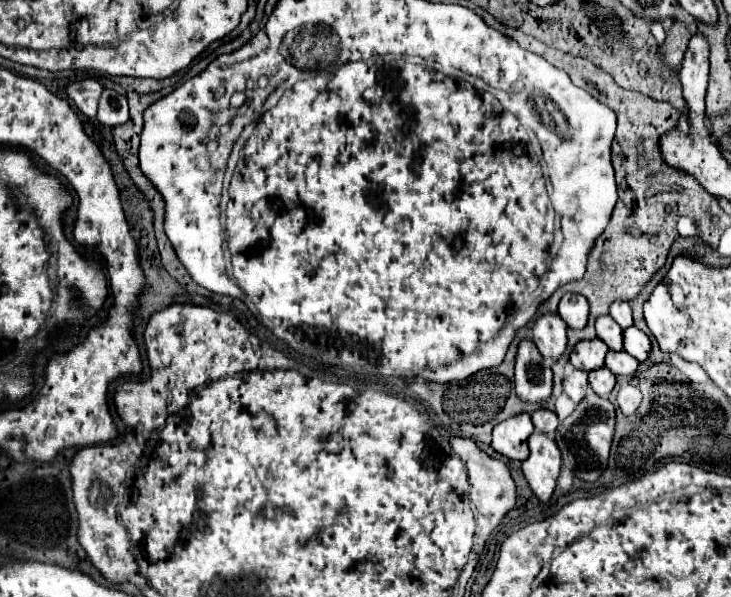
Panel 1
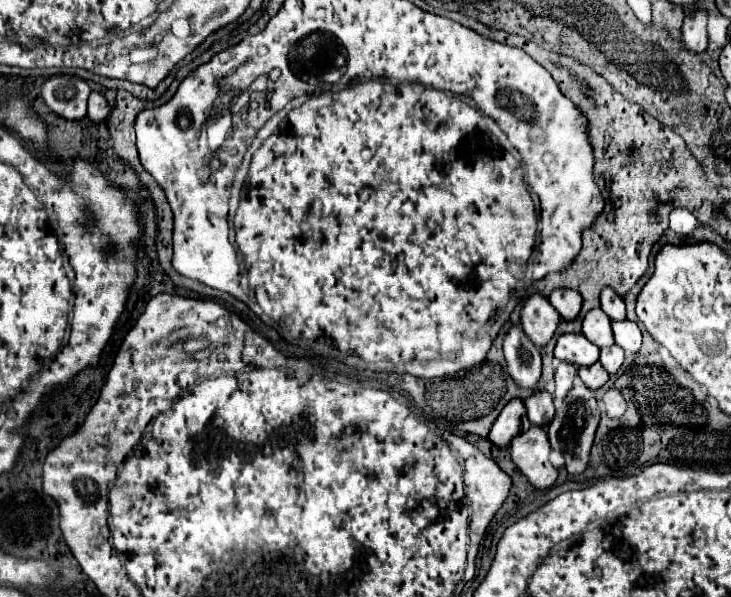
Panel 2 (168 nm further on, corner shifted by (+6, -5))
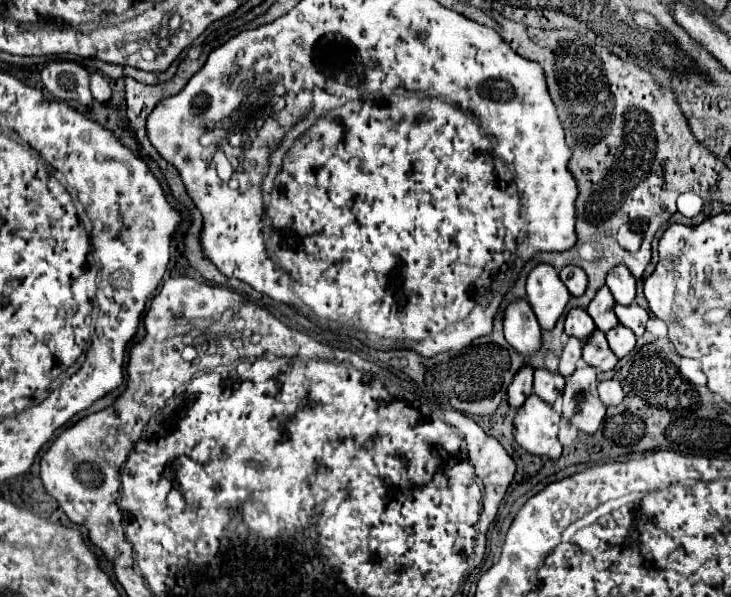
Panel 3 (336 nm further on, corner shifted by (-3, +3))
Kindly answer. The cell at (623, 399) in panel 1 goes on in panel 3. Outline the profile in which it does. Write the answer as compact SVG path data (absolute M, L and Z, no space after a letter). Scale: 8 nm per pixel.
M603 380L597 386L599 400L603 400L605 406L617 406L623 402L623 390L617 380Z

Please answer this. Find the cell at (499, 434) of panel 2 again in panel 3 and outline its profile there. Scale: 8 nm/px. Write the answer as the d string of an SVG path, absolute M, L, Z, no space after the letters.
M523 366L515 374L515 378L511 382L511 388L507 392L509 394L509 404L513 408L519 408L525 402L525 398L533 392L533 372L535 372L533 366Z

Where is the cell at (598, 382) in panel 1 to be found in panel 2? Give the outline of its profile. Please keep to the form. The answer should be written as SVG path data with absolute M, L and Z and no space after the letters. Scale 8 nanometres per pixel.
M600 362L586 366L586 368L578 368L578 376L590 390L598 390L608 382L608 372L602 368Z

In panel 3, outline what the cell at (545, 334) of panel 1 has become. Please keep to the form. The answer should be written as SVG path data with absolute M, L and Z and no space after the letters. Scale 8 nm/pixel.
M537 264L527 276L527 300L543 330L553 330L565 310L569 292L551 264Z

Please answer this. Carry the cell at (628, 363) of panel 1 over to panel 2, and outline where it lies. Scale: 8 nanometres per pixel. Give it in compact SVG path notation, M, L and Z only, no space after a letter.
M616 344L610 348L602 348L600 350L600 364L610 372L616 374L618 368L624 364L624 350L618 348Z

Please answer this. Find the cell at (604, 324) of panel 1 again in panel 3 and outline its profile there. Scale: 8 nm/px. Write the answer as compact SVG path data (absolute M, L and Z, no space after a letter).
M603 286L595 298L591 300L591 304L587 306L587 312L589 316L593 318L593 322L597 324L597 328L601 332L607 332L611 328L615 328L619 324L615 312L613 312L613 306L615 306L615 300L611 296L611 290L607 286Z

